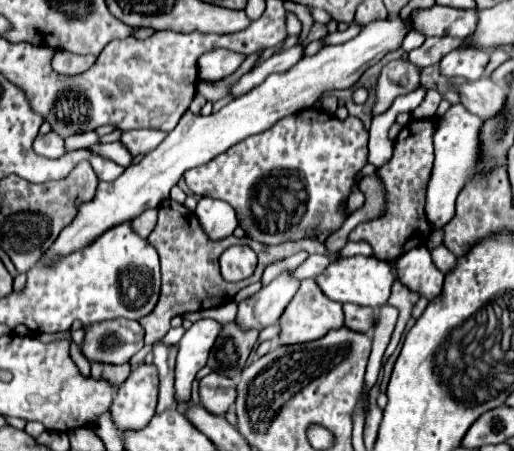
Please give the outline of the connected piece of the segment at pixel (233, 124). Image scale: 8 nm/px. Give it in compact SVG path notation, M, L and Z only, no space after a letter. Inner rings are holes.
M394 16L386 20L368 22L368 26L362 26L356 38L338 46L326 46L318 54L296 62L292 70L286 70L282 74L270 74L260 86L252 88L248 94L240 98L234 98L230 104L226 104L222 110L210 116L196 116L190 110L186 110L184 118L180 118L178 126L166 136L166 140L156 150L146 154L140 162L128 166L122 172L122 176L118 176L114 182L98 184L96 196L78 208L78 214L72 220L72 224L68 224L60 232L58 240L44 254L44 258L50 260L80 250L82 246L88 246L94 238L104 234L104 230L110 230L120 222L132 220L148 208L158 208L164 200L170 198L170 188L178 184L186 170L202 166L218 154L226 152L230 146L238 144L240 140L268 130L280 118L310 108L314 102L320 100L320 96L326 90L352 88L370 66L382 60L388 52L398 50L410 30L414 30L412 16L408 16L408 20Z

